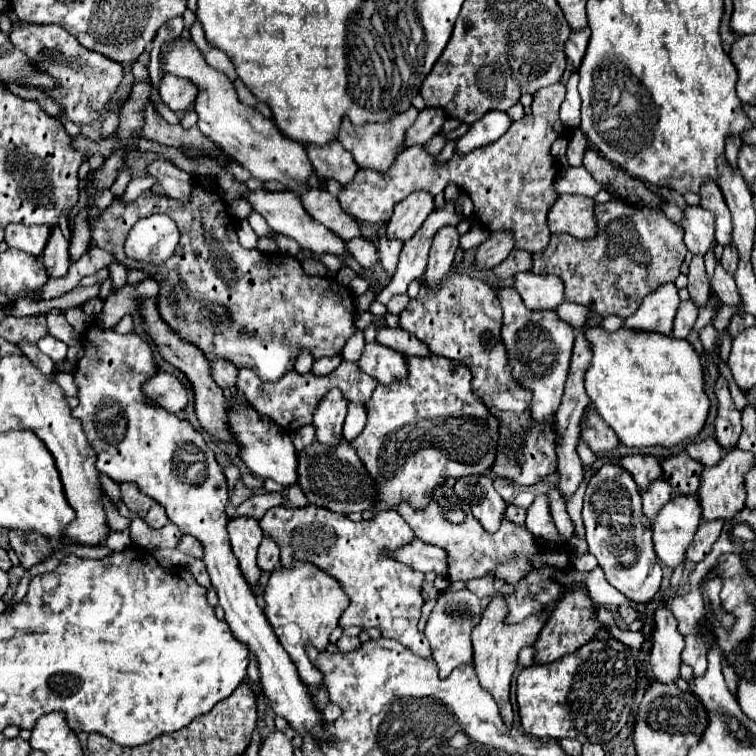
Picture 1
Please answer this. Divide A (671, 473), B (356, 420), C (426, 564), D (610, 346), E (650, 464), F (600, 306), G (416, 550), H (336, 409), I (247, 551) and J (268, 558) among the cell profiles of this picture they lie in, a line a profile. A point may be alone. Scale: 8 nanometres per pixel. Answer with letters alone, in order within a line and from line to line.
A
B
C G
D
E
F
H
I
J

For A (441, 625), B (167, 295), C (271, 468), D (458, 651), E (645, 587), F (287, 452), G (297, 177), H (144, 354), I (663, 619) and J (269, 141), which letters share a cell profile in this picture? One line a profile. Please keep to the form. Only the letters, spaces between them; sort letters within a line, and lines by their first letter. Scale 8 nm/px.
A D
B
C F
E
G J
H
I

